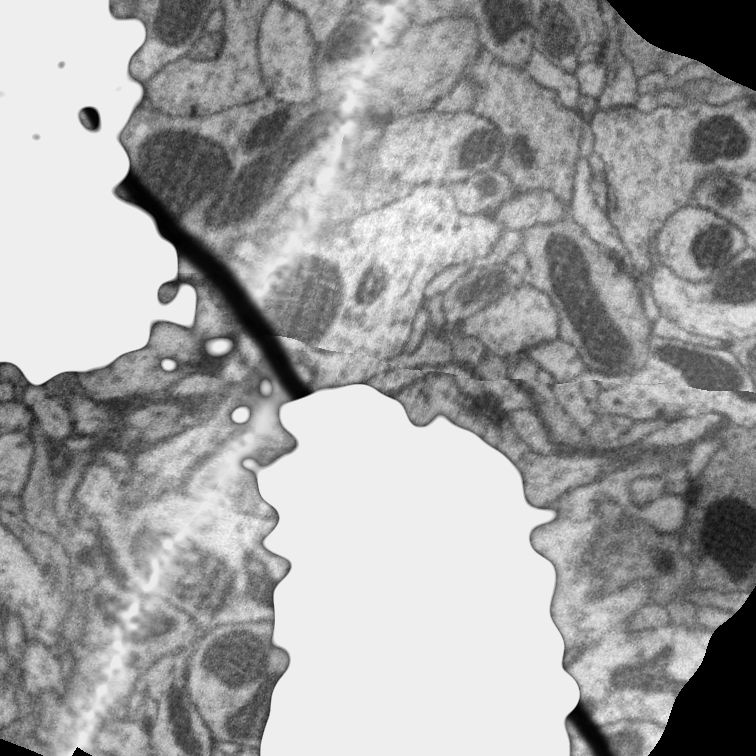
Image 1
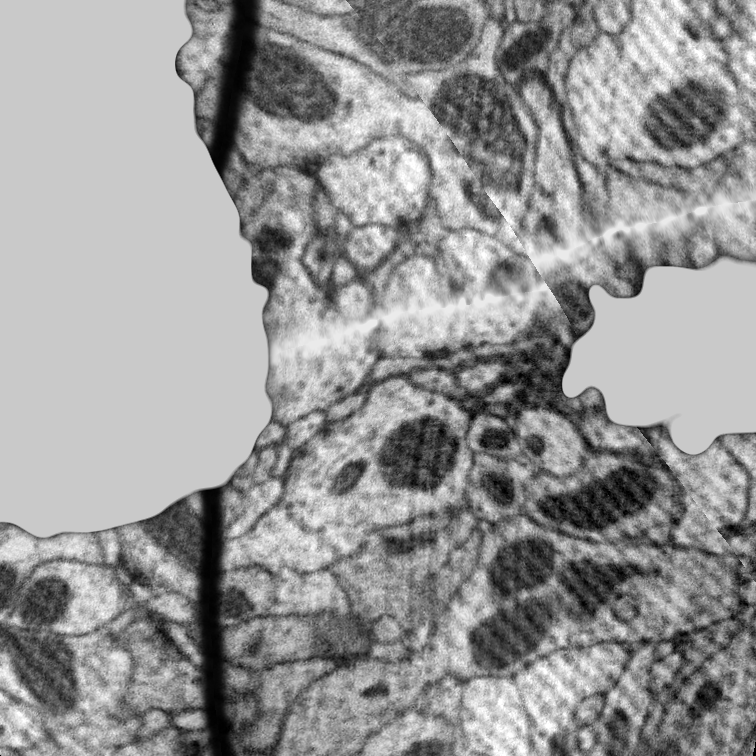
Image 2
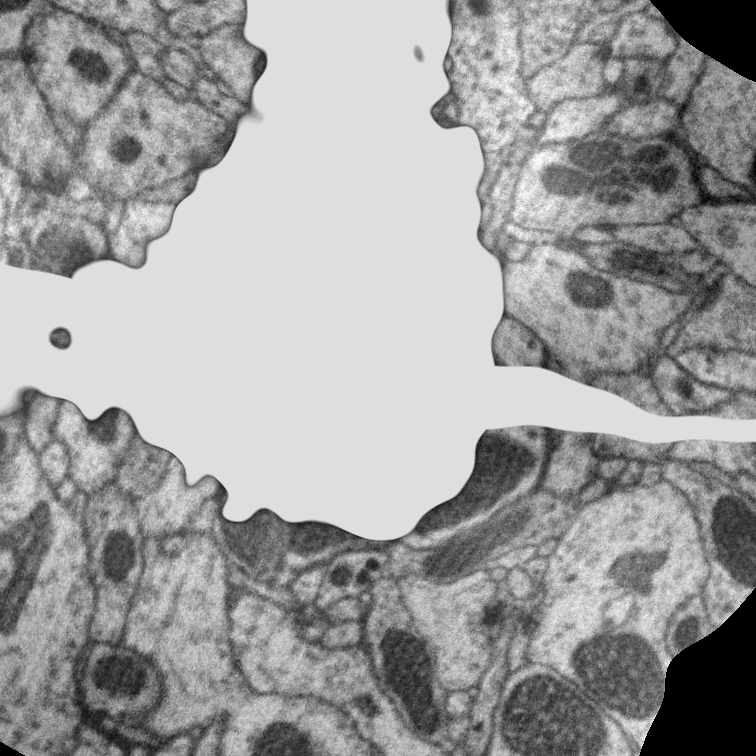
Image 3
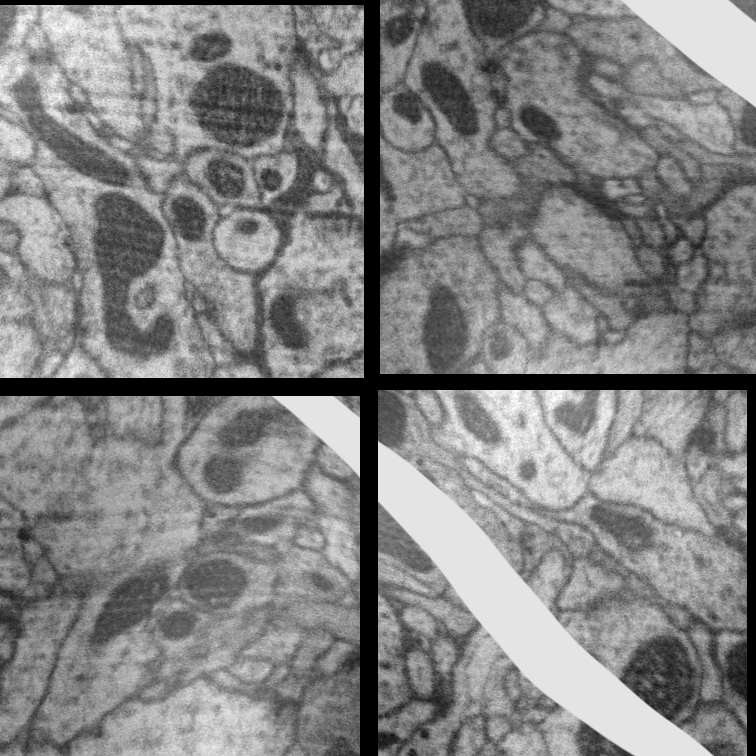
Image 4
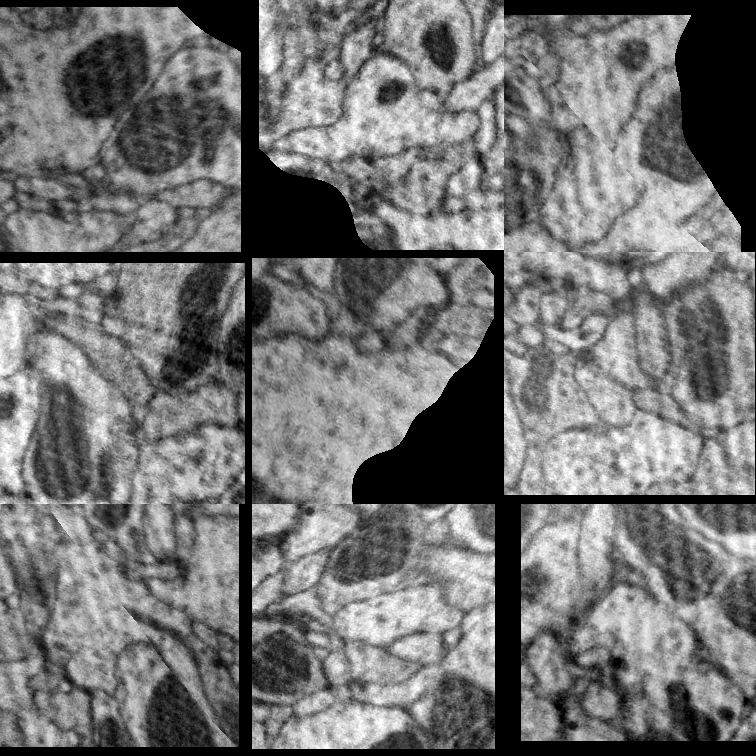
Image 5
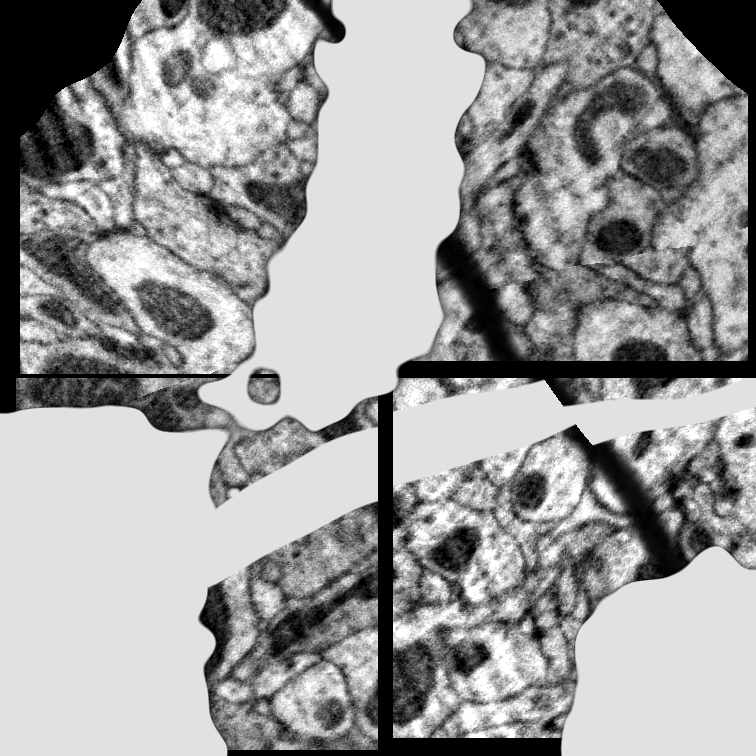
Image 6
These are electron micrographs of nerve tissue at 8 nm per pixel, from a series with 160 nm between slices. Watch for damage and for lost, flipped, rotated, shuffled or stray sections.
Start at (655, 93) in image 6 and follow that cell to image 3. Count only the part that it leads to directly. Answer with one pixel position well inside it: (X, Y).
(298, 755)

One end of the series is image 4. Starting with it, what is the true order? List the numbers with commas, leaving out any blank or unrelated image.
4, 1, 2, 5, 3, 6

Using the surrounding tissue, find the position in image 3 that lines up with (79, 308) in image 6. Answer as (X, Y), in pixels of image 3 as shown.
(661, 253)

